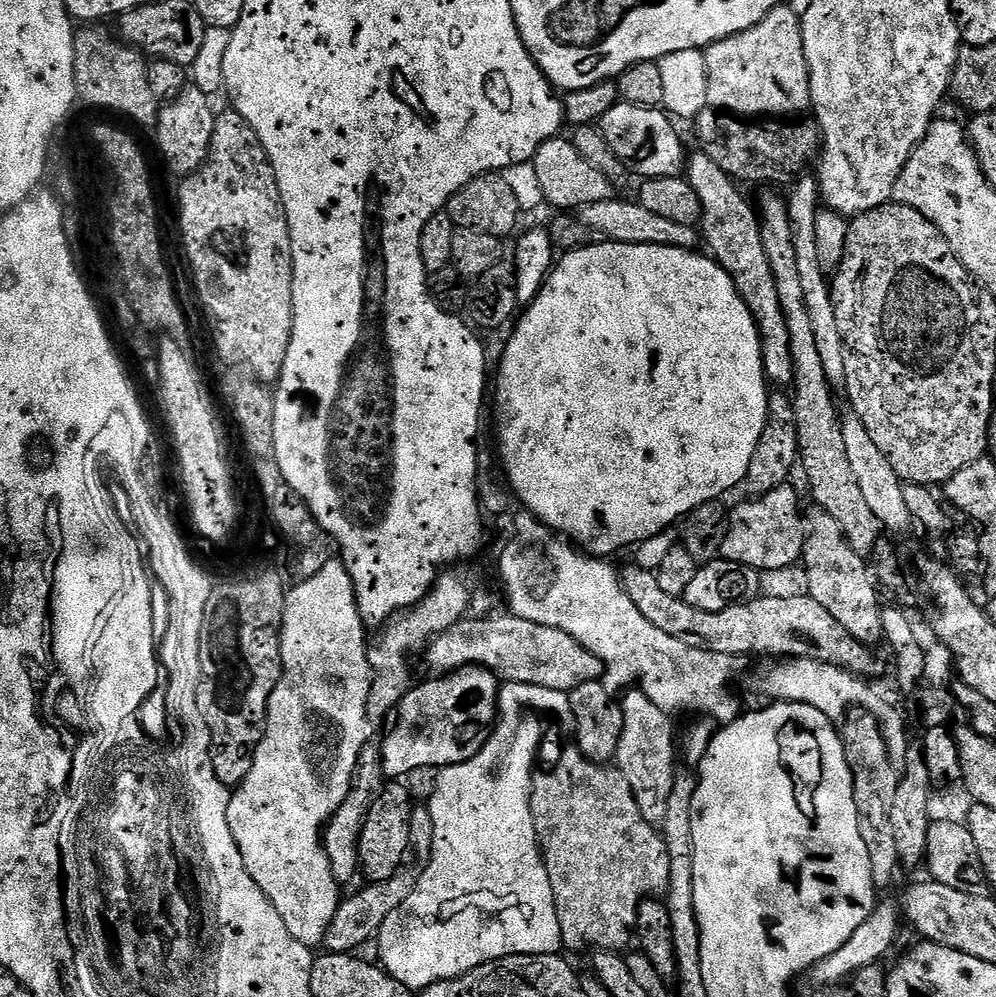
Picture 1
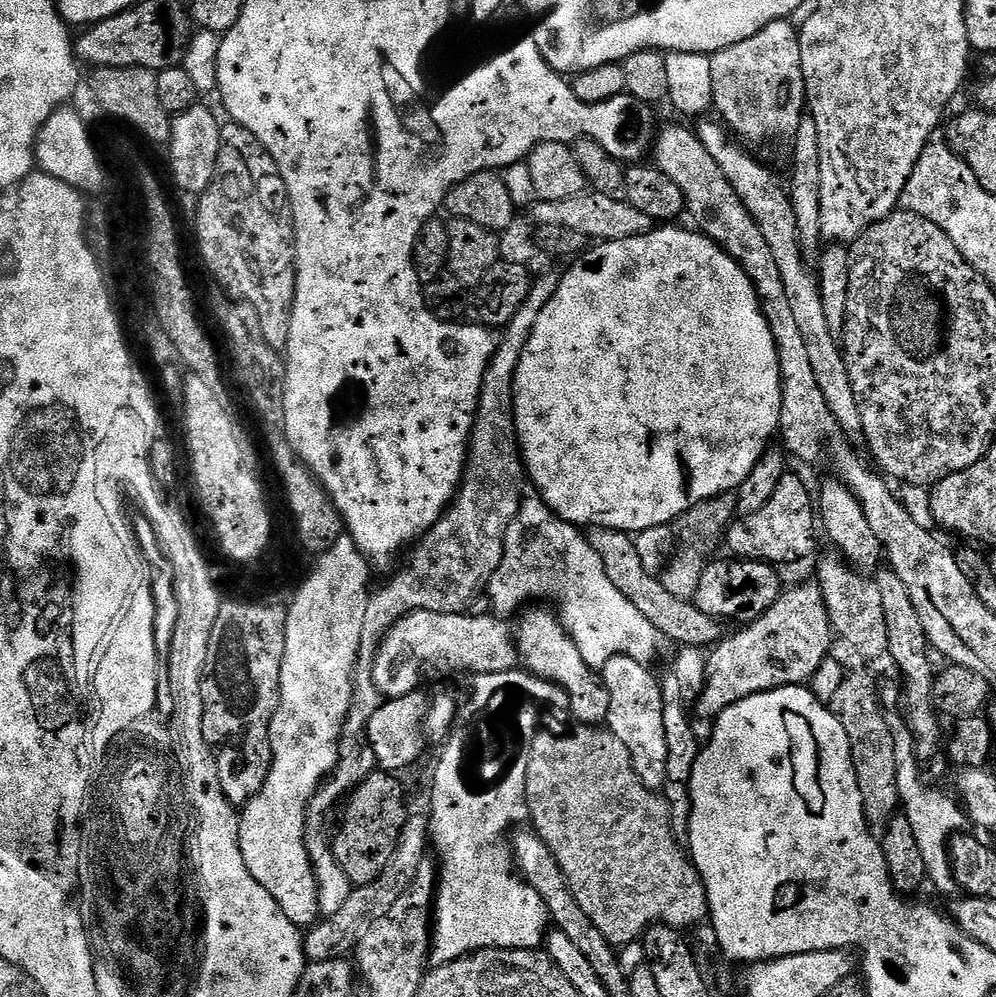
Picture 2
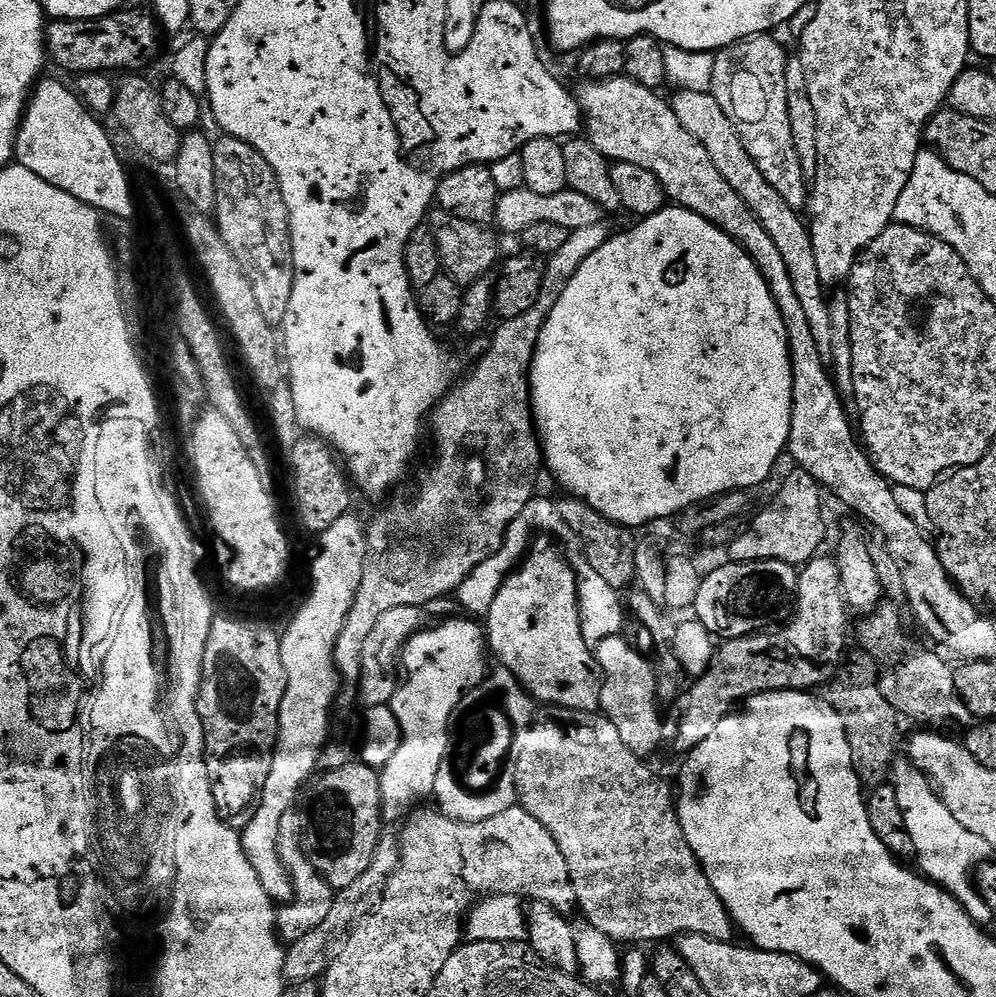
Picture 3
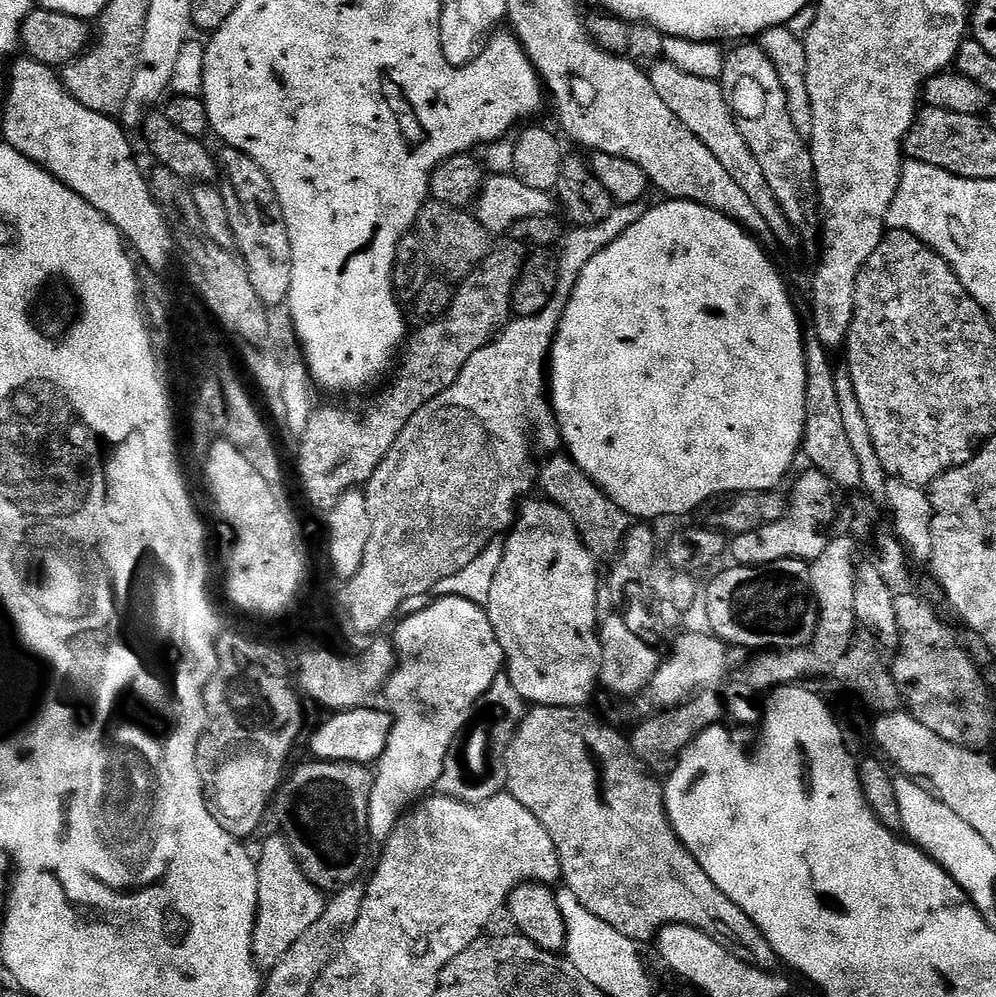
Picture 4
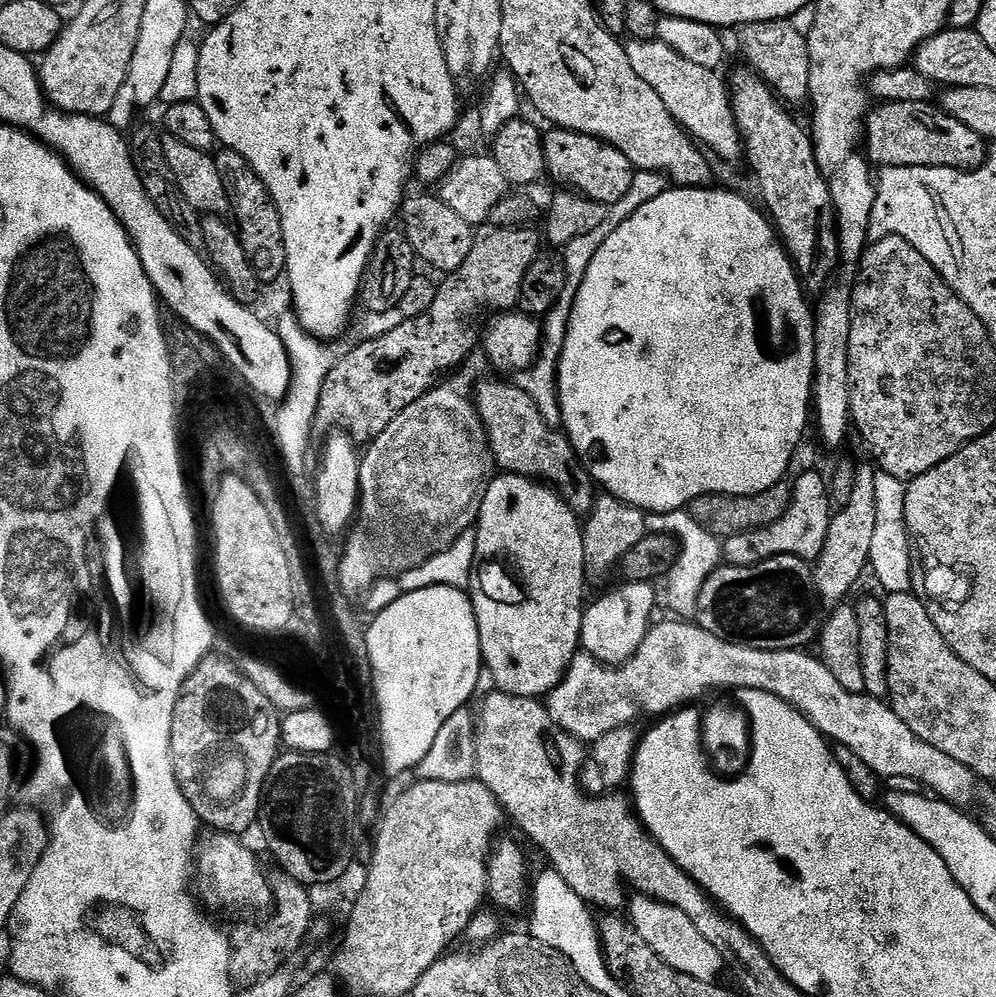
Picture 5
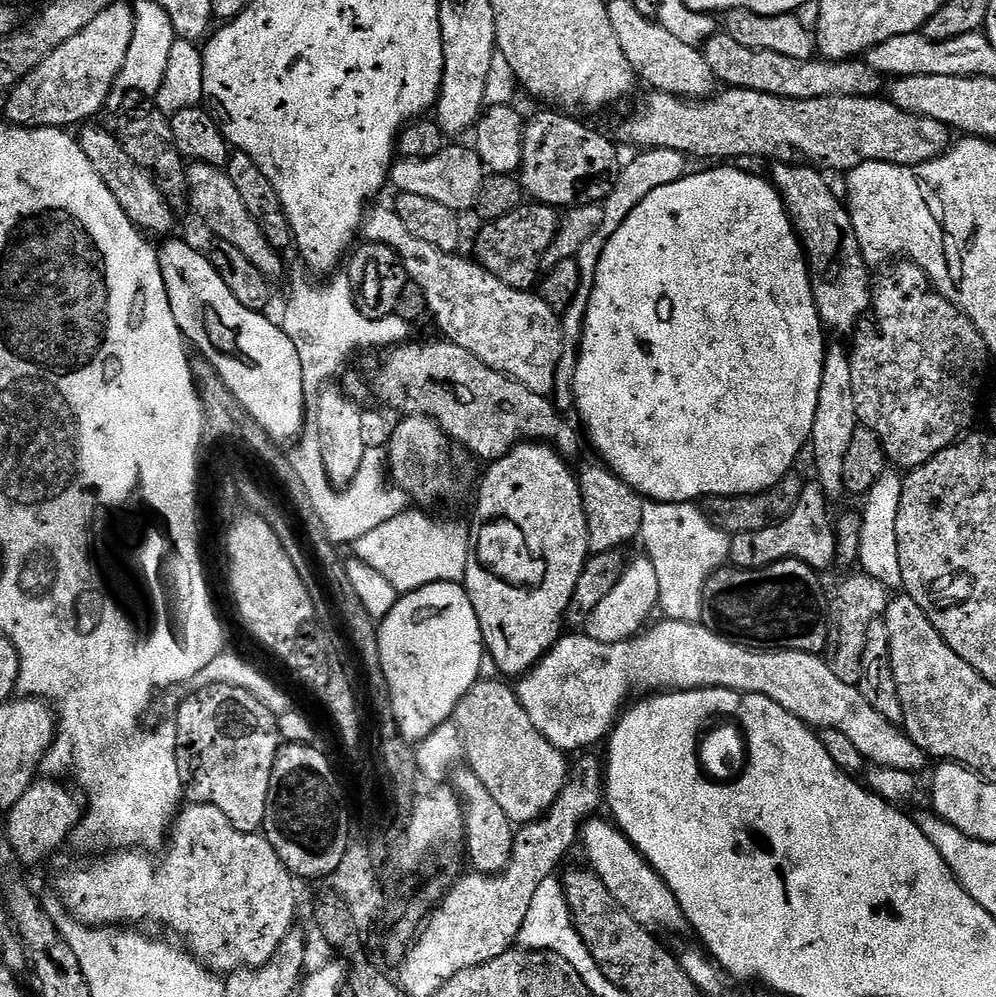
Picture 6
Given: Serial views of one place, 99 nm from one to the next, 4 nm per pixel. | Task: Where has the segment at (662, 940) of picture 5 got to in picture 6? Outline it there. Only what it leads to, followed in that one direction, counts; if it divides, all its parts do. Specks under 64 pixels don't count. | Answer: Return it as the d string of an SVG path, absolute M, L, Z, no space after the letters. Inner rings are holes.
M589 819L582 828L582 846L584 844L584 852L588 855L587 867L602 878L606 890L618 898L618 906L622 906L634 922L649 930L665 928L668 932L685 931L686 921L670 886L666 886L663 878L648 864L648 859L624 837L611 819L600 819Z

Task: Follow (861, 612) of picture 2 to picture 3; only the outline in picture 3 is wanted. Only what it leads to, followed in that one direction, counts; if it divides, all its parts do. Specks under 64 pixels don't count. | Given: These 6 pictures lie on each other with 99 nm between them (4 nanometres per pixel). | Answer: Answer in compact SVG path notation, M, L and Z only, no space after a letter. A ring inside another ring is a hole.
M891 602L881 603L880 607L867 613L860 624L860 644L863 651L874 658L874 662L880 668L880 689L886 694L886 702L901 717L909 716L917 720L920 726L940 726L936 724L964 724L967 725L973 719L964 699L960 697L960 691L956 688L956 674L953 665L948 665L939 651L931 652L927 643L919 644L914 637L908 636L904 629L904 616L901 609Z

